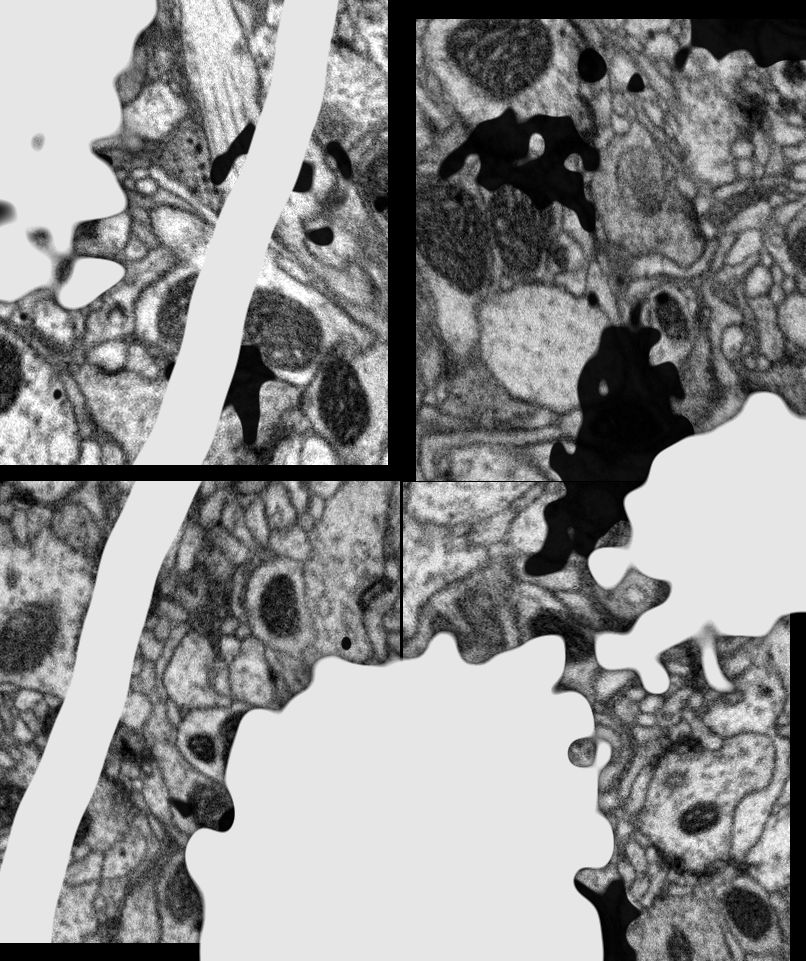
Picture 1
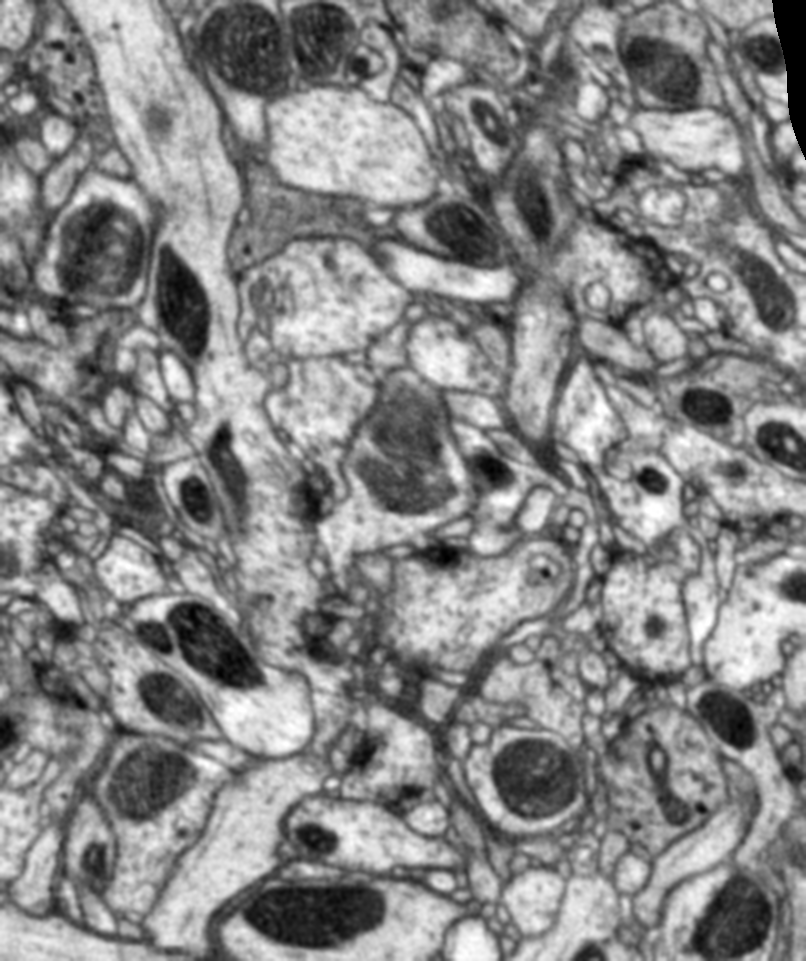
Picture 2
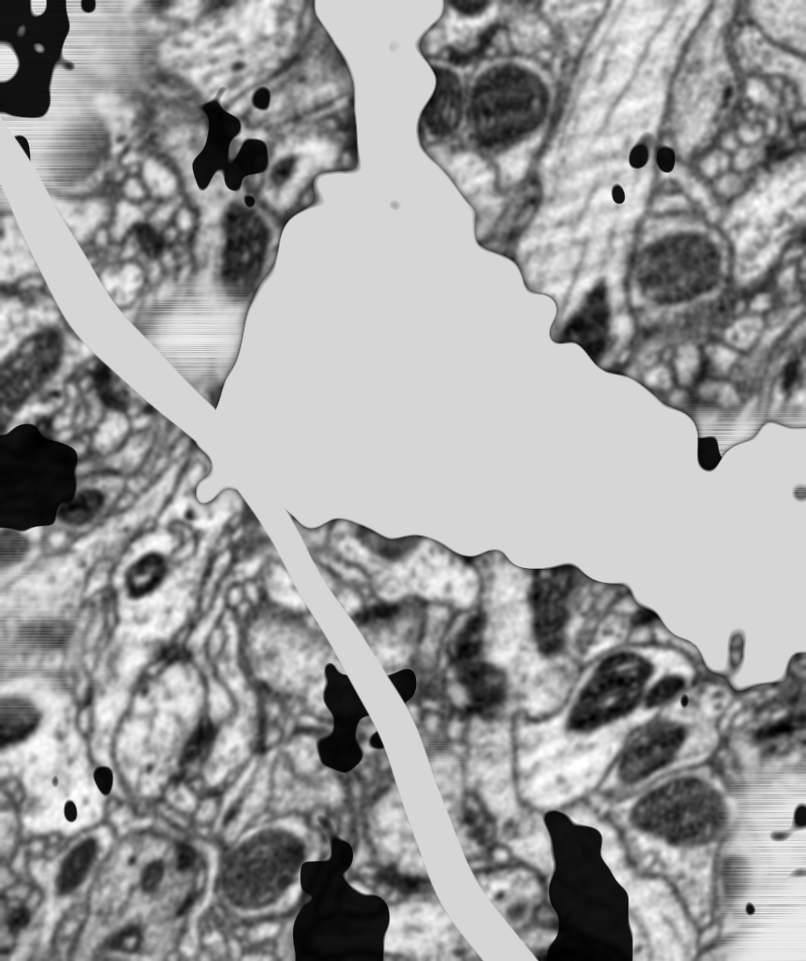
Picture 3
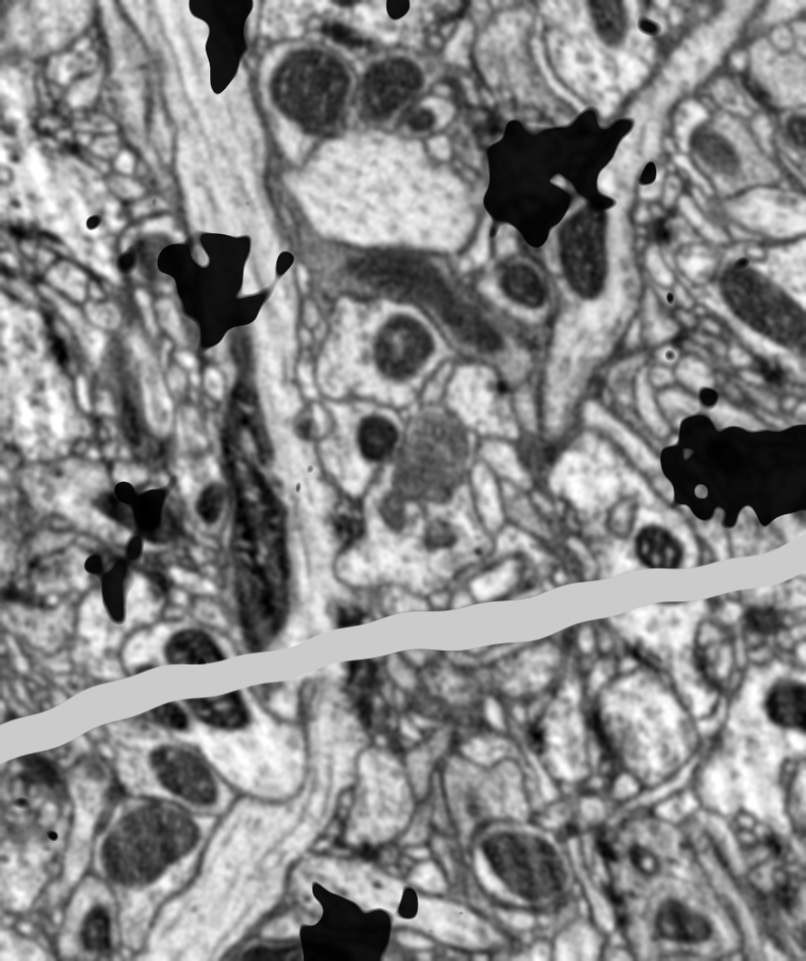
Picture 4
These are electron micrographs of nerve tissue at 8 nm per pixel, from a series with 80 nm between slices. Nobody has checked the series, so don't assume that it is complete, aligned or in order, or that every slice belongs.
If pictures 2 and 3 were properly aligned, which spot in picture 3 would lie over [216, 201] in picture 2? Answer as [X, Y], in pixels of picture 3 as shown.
[540, 251]

